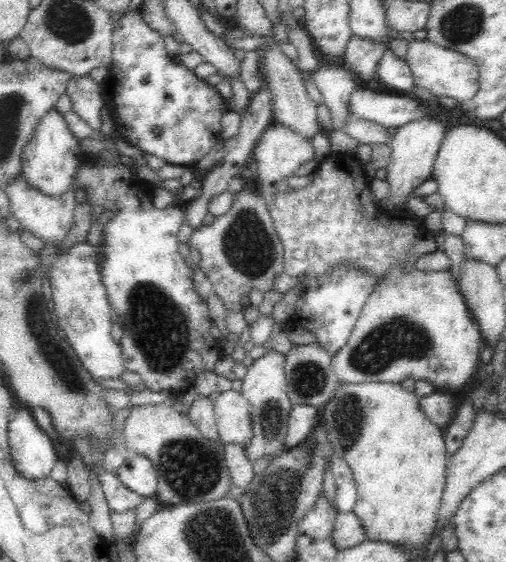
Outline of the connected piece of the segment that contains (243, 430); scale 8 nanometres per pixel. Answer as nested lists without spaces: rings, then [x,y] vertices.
[[[223,391],[214,402],[220,441],[245,446],[252,435],[249,402],[237,391]]]

